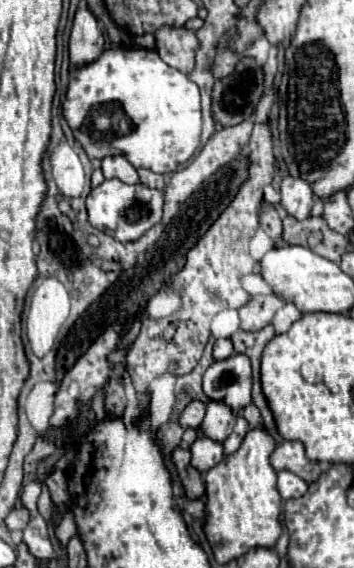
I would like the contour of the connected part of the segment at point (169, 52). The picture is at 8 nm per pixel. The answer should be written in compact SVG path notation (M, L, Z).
M164 26L156 32L156 48L166 64L184 74L190 74L200 42L192 30Z

